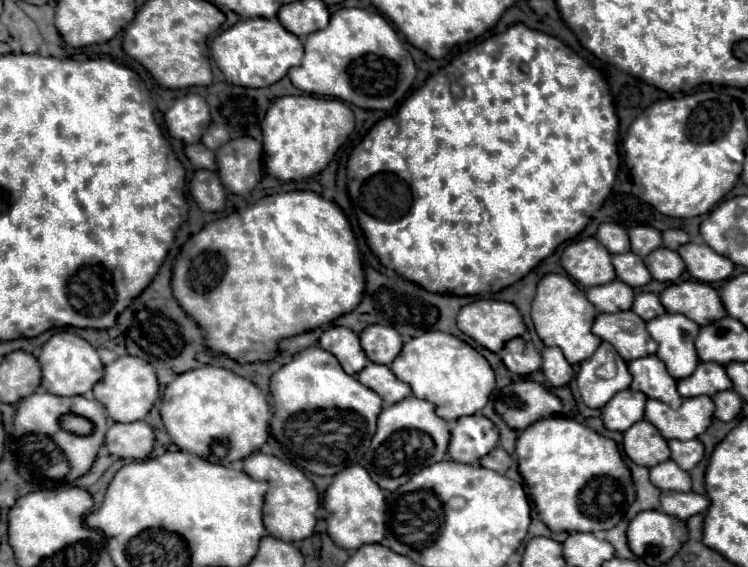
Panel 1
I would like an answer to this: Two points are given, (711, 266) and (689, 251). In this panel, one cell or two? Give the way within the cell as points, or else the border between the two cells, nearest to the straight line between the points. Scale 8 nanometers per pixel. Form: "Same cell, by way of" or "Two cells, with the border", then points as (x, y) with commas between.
Same cell, by way of (702, 260)

